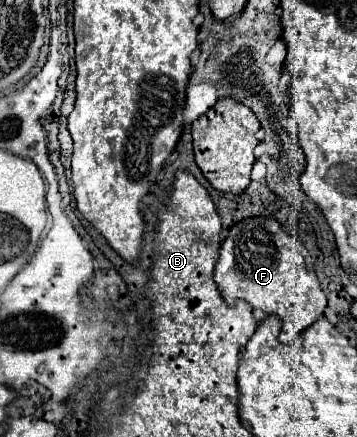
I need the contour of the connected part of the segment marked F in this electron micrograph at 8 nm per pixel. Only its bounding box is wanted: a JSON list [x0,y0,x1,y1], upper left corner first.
[214,218,326,344]

